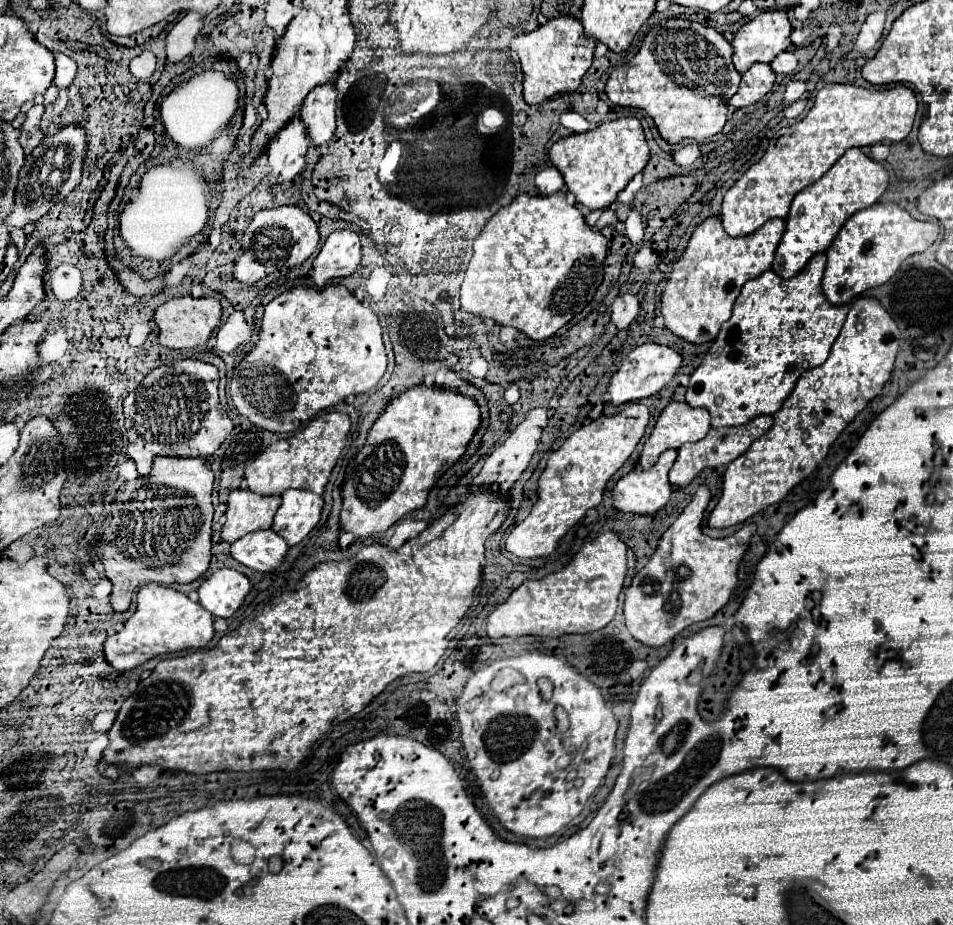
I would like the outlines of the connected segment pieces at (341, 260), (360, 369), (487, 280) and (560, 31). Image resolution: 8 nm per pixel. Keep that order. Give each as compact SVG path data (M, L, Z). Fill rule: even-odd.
M352 230L332 232L322 250L318 252L312 268L312 278L316 286L324 286L332 278L346 278L354 274L362 258L360 238Z
M330 284L322 290L298 286L266 304L260 340L234 370L230 380L230 396L238 412L248 416L256 426L278 434L296 432L318 412L336 406L346 396L372 390L384 376L386 364L382 328L372 308L360 304L342 284Z
M558 192L558 194L552 194L552 196L530 196L530 194L520 194L512 200L510 206L504 206L500 208L490 220L488 224L484 226L482 234L474 240L474 256L468 264L468 270L466 270L466 278L462 282L462 296L460 296L460 302L462 302L462 308L474 316L480 316L480 318L492 318L496 324L500 326L512 326L520 332L524 332L528 338L532 340L546 340L550 338L556 330L560 330L564 324L568 324L578 312L584 310L584 306L594 298L596 294L596 288L602 284L602 268L604 268L604 258L606 258L606 246L608 240L598 232L598 230L590 230L590 226L586 224L584 216L580 214L580 210L572 204L566 202L566 194L564 192Z
M560 16L548 20L544 26L538 26L534 32L520 34L510 40L510 50L514 50L520 56L522 64L522 92L524 92L524 102L534 106L540 104L554 94L562 92L574 92L588 68L592 66L594 60L594 38L586 38L582 24L572 18L572 16Z

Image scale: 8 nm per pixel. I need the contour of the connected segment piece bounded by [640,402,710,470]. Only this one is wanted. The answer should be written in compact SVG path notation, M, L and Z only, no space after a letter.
M670 402L656 420L650 438L644 442L640 454L640 468L648 470L656 464L658 456L686 442L698 442L710 430L710 414L704 408L692 408L686 402Z

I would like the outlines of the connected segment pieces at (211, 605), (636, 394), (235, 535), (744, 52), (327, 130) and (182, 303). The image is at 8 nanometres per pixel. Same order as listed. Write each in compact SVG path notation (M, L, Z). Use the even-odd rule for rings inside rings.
M220 568L198 588L200 604L218 618L230 618L250 592L250 580L232 568Z
M654 342L636 346L624 358L618 372L610 378L610 384L608 384L610 404L622 406L622 404L638 402L638 400L644 400L644 398L650 398L650 396L658 394L674 378L680 364L682 364L682 356L676 350L672 350L670 346L660 346L660 344L654 344Z
M232 490L226 506L222 540L232 544L244 534L270 528L272 518L280 508L280 496L260 496L250 490Z
M784 10L760 12L754 20L740 26L734 34L734 66L744 74L752 64L770 64L780 52L790 48L790 20Z
M326 82L310 90L302 104L302 122L316 146L330 142L336 130L336 86Z
M192 296L172 298L154 312L154 320L160 328L160 344L174 350L202 346L208 342L214 328L220 324L220 316L222 316L222 306L216 298L192 298Z

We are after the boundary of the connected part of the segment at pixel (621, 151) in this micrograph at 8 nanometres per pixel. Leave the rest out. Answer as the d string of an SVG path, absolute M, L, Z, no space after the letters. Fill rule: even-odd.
M618 118L612 122L604 122L584 134L560 138L550 148L550 160L562 172L566 188L588 210L608 208L626 188L626 184L644 170L648 158L650 150L638 118Z

